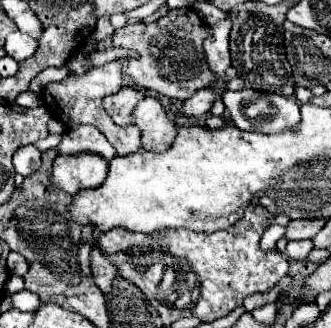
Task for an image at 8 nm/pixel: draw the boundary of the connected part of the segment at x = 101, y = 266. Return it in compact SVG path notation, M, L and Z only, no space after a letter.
M97 243L93 245L93 251L91 251L91 271L93 271L97 287L105 295L111 293L113 279L117 275L117 267L113 267L113 263L109 263L109 259L105 259L105 255L101 255L101 251L97 251Z

